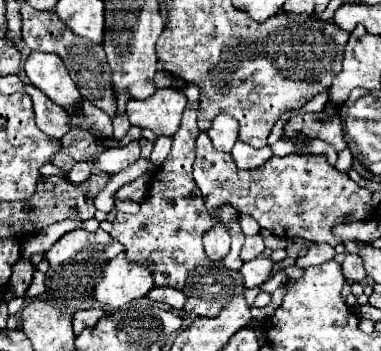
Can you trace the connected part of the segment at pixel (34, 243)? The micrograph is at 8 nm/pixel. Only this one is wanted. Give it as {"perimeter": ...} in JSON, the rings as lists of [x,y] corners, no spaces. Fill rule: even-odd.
{"perimeter":[[[69,219],[50,225],[45,231],[32,235],[23,242],[22,255],[27,258],[37,253],[45,255],[65,233],[80,229],[81,226],[80,221]]]}

